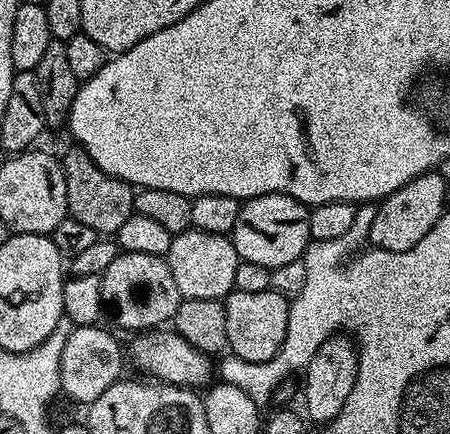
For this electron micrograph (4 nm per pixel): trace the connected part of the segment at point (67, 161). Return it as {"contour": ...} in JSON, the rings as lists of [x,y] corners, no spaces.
{"contour":[[[72,147],[65,157],[62,157],[64,178],[66,179],[66,199],[70,216],[78,219],[78,223],[86,223],[86,227],[94,227],[98,235],[114,235],[126,219],[134,212],[134,189],[122,179],[106,175],[90,159],[85,149]]]}

